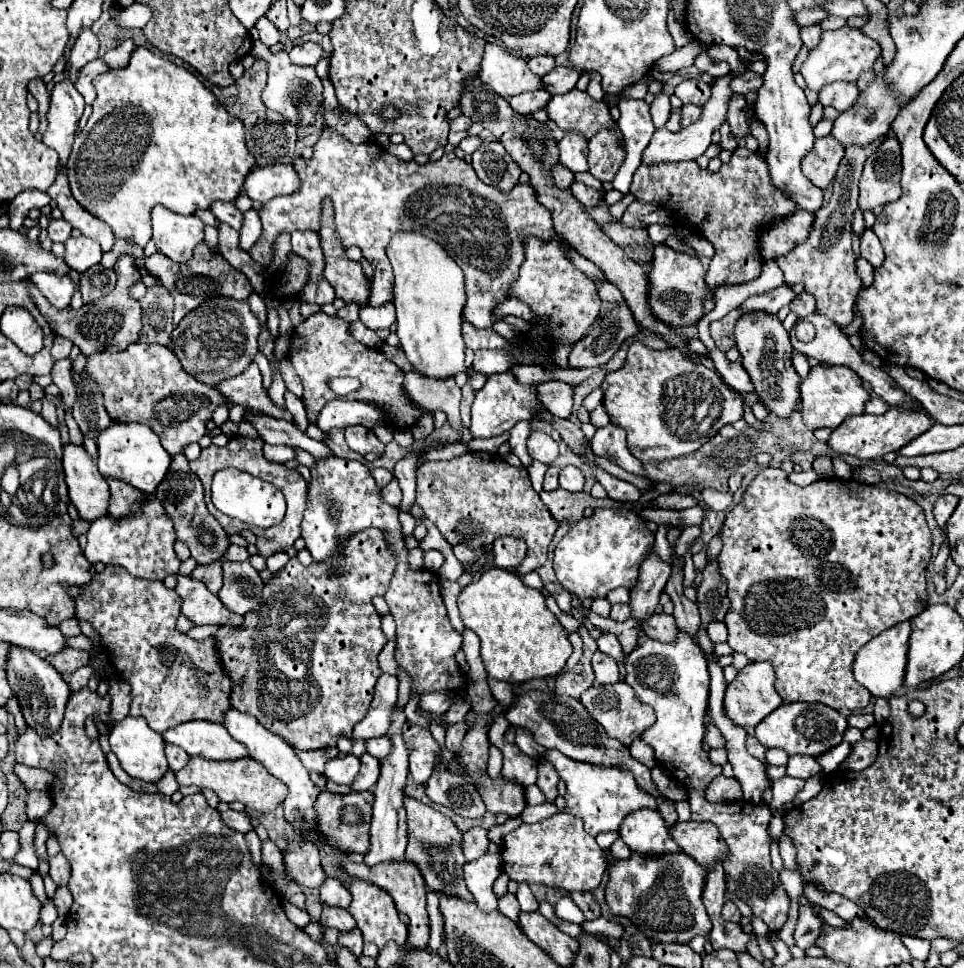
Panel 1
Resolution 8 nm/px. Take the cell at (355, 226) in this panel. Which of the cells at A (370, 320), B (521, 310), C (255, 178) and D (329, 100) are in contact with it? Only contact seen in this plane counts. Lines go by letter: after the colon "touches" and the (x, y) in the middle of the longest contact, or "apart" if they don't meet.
A: touches (379, 305)
B: touches (497, 305)
C: touches (292, 193)
D: touches (346, 140)

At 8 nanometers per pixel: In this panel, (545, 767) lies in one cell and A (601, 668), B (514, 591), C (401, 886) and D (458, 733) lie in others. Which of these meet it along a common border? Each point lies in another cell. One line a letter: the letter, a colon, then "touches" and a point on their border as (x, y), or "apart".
A: apart
B: apart
C: apart
D: apart

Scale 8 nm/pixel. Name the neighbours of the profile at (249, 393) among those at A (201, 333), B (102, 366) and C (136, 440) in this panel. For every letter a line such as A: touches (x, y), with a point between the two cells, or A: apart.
A: touches (234, 374)
B: touches (220, 393)
C: apart

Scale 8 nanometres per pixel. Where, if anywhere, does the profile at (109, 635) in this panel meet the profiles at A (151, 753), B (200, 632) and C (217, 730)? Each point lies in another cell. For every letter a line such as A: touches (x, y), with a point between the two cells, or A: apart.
A: touches (146, 722)
B: touches (196, 639)
C: touches (192, 719)

